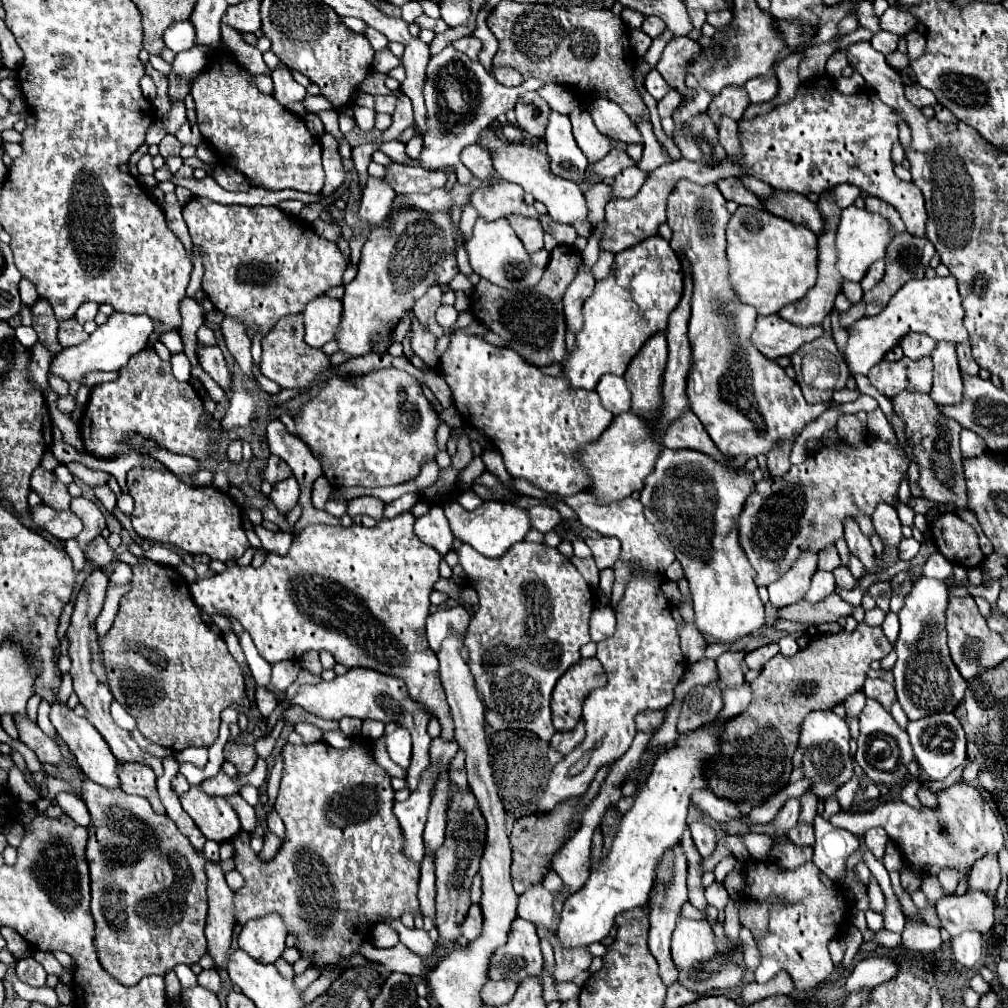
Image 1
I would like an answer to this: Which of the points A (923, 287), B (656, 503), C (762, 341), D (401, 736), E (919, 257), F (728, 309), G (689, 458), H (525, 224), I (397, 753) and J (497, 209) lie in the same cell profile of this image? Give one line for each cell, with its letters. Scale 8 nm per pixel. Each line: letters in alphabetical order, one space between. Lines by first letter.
A
B G
C
D I
E
F
H
J

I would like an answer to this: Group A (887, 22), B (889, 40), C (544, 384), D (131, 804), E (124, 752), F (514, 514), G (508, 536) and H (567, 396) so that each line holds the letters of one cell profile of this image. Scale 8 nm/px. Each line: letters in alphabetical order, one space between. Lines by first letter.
A
B
C H
D
E
F G

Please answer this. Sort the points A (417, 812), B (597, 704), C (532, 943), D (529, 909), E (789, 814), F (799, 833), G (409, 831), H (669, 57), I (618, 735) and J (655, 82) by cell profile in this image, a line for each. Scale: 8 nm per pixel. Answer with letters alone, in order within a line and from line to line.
A G
B I
C
D
E
F
H
J

